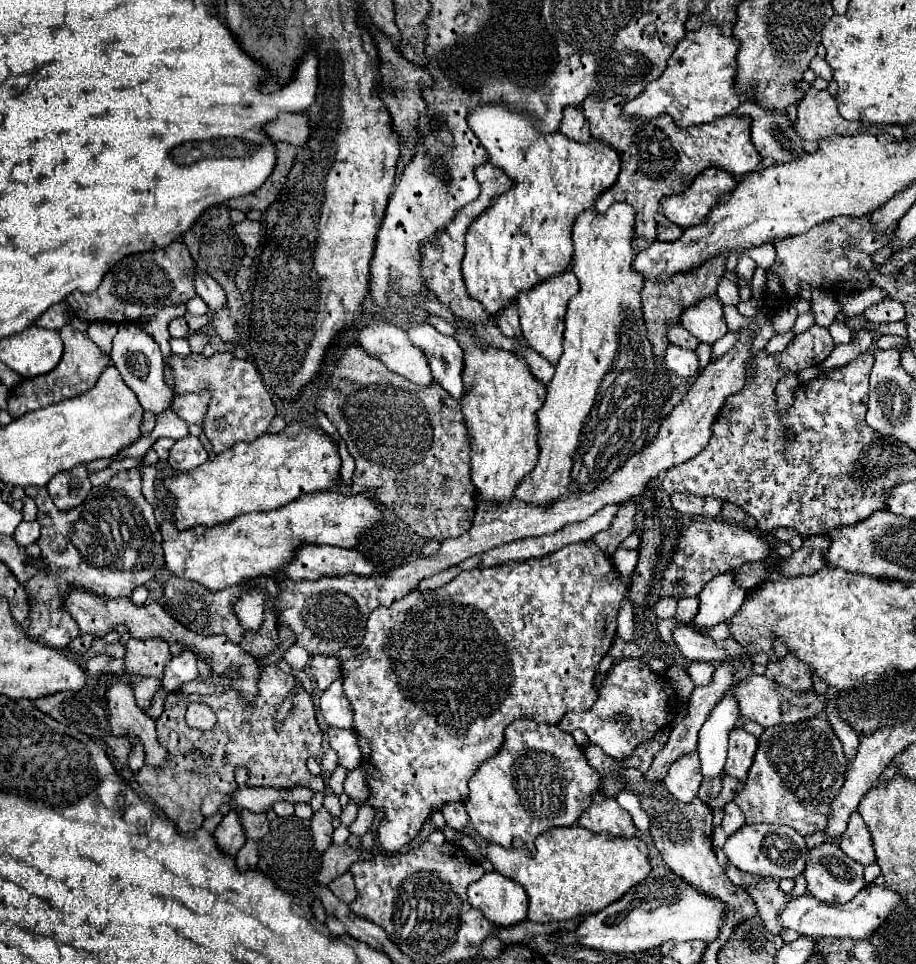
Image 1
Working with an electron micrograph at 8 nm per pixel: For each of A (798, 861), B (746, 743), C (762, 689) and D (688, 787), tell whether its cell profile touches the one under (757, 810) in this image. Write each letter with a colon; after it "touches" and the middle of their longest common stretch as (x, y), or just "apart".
A: touches (778, 823)
B: touches (752, 761)
C: touches (793, 723)
D: apart

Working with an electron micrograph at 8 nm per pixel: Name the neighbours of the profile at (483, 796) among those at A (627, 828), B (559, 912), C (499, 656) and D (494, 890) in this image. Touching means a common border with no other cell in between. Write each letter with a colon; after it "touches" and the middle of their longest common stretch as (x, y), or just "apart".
A: touches (588, 804)
B: touches (534, 841)
C: touches (500, 746)
D: apart

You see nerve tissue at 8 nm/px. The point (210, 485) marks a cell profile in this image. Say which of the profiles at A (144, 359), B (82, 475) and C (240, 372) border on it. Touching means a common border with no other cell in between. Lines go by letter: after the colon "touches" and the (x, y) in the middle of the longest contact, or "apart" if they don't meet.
A: apart
B: apart
C: touches (242, 441)

